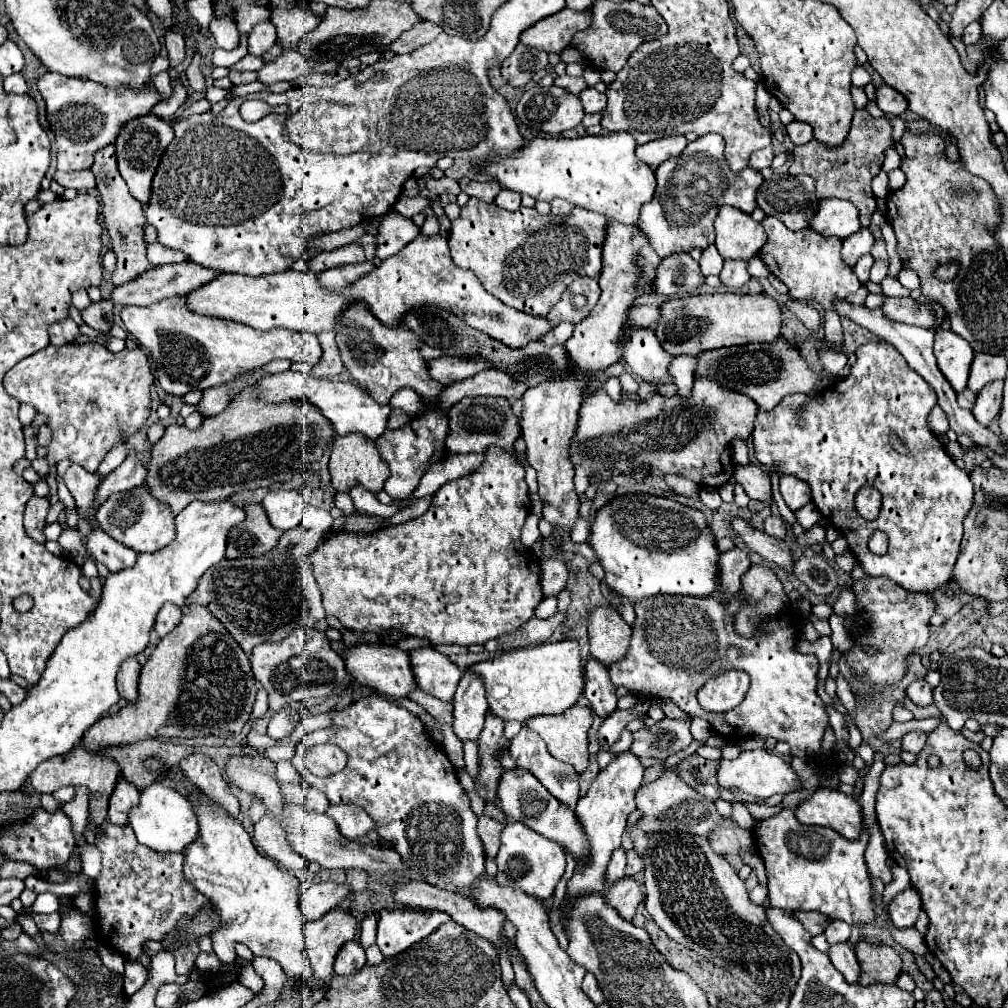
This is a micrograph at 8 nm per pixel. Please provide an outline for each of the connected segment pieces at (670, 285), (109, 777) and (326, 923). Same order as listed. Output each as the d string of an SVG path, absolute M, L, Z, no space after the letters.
M674 253L656 267L652 289L656 295L688 295L704 285L700 265L688 253Z
M78 745L68 755L52 757L52 759L46 759L44 763L40 763L36 767L36 771L30 775L30 783L32 783L32 787L34 787L36 793L54 793L54 791L58 791L60 787L66 787L66 785L72 785L72 787L84 785L84 787L88 787L90 789L89 817L84 837L88 843L94 843L95 834L92 829L98 827L102 821L106 821L108 797L110 797L110 791L114 789L114 783L118 781L118 777L120 777L118 765L112 759L106 759L100 753L98 755L90 755L90 753L84 751L84 747Z
M340 907L328 911L318 921L304 923L306 937L306 953L310 959L310 967L316 975L316 985L322 983L328 975L332 975L332 965L344 943L356 939L358 935L358 919Z

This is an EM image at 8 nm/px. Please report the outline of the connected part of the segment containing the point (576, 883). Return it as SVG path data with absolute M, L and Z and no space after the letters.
M626 751L626 753L618 755L606 769L602 769L598 773L598 777L590 785L588 793L584 797L580 797L580 801L576 803L574 813L578 817L578 823L584 829L584 835L586 835L588 845L590 845L590 853L582 863L576 861L574 875L568 881L566 899L576 899L582 895L592 895L592 893L598 893L598 895L606 893L604 871L606 871L606 865L612 857L612 851L620 847L620 837L626 829L628 815L636 809L634 807L634 793L642 785L642 777L644 777L644 767L640 765L638 757L632 755L630 751Z

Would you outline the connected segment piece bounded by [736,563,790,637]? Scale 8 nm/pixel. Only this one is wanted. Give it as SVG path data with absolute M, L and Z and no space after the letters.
M758 563L752 565L744 575L742 575L742 587L740 587L740 597L744 597L742 609L736 619L736 629L740 635L754 635L756 625L770 615L778 615L790 607L790 601L782 589L782 583L778 575Z

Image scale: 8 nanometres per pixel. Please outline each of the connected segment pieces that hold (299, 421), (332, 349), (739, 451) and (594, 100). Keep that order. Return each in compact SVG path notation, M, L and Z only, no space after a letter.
M246 389L238 393L236 399L220 415L204 419L202 425L194 431L182 425L166 427L162 439L152 445L150 463L146 465L148 473L144 487L150 491L154 499L166 503L172 515L178 515L194 499L216 501L216 499L226 499L244 489L270 487L274 483L290 481L298 471L304 471L308 465L316 463L322 457L330 437L334 437L334 429L330 427L330 423L326 423L326 419L322 419L322 415L318 415L318 411L314 411L314 407L310 407L310 403L306 403L304 399L300 399L298 403L270 405L256 401L252 389Z
M332 331L320 333L318 335L320 345L322 345L322 359L320 363L312 369L314 377L334 377L342 371L344 365L340 355L340 349L336 345L336 335Z
M734 439L732 443L734 451L732 451L732 457L740 463L748 463L748 443L744 443L742 439Z
M588 87L586 91L582 91L580 101L582 101L586 113L602 113L606 107L606 95L596 91L594 87Z

